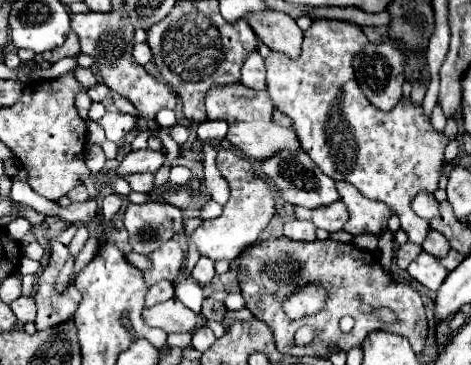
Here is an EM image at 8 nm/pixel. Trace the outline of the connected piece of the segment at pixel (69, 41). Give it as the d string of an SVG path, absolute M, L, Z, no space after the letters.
M70 32L70 34L68 34L68 38L66 38L66 42L64 42L60 48L54 48L52 52L44 52L44 54L42 54L42 58L44 58L44 60L48 60L50 64L54 64L54 62L58 62L60 58L74 56L74 54L78 54L78 52L80 52L78 36L76 36L76 32Z

